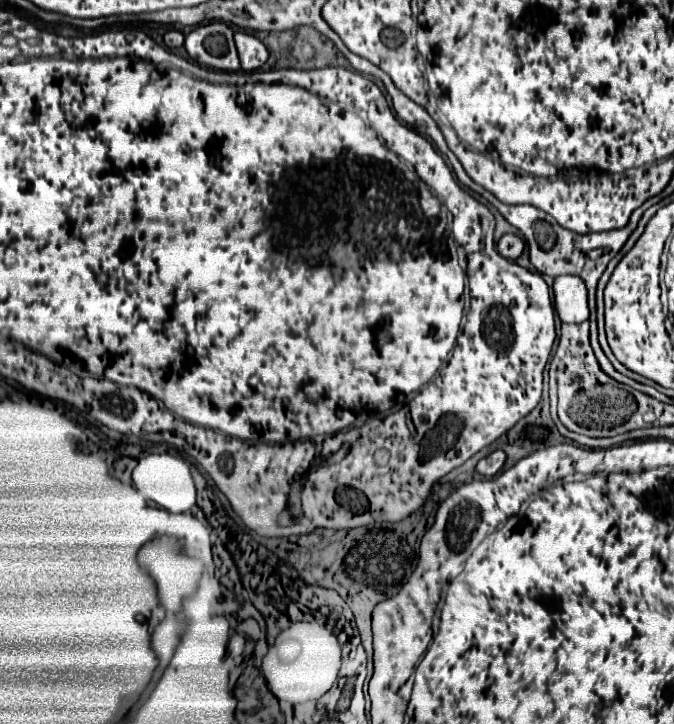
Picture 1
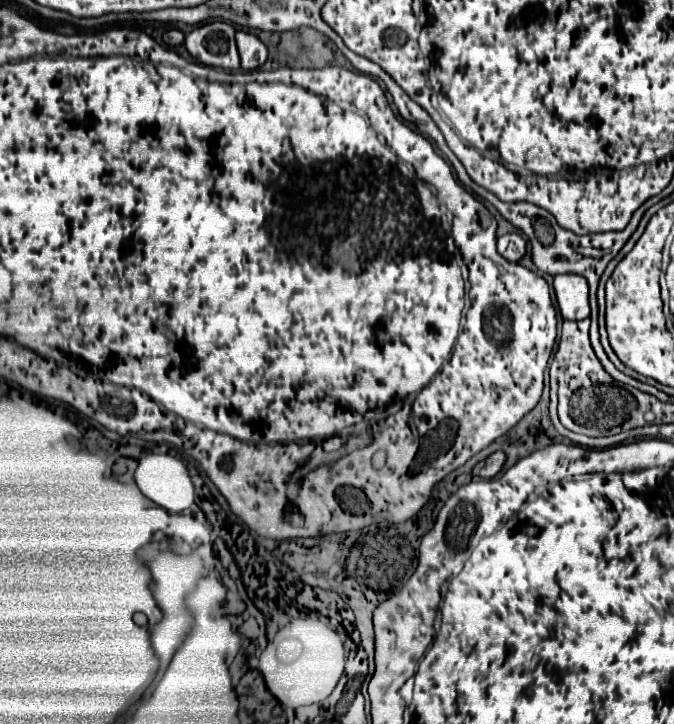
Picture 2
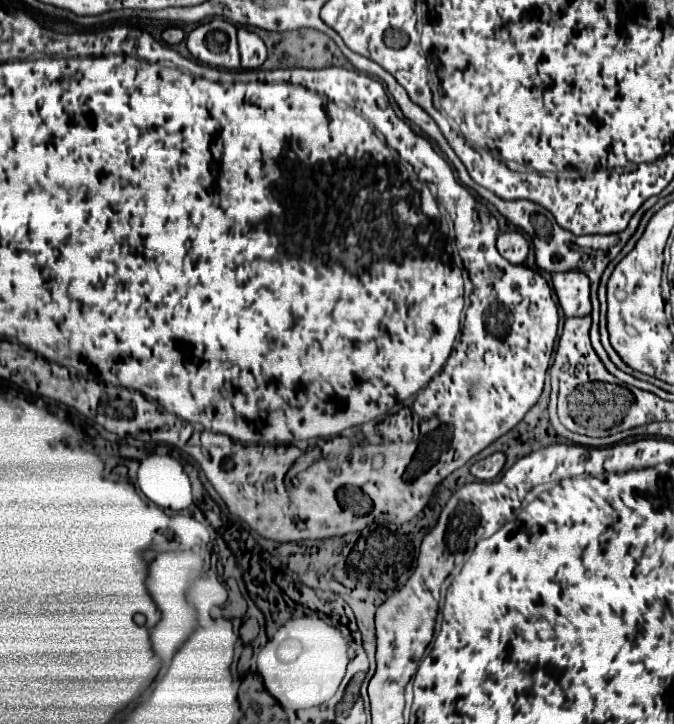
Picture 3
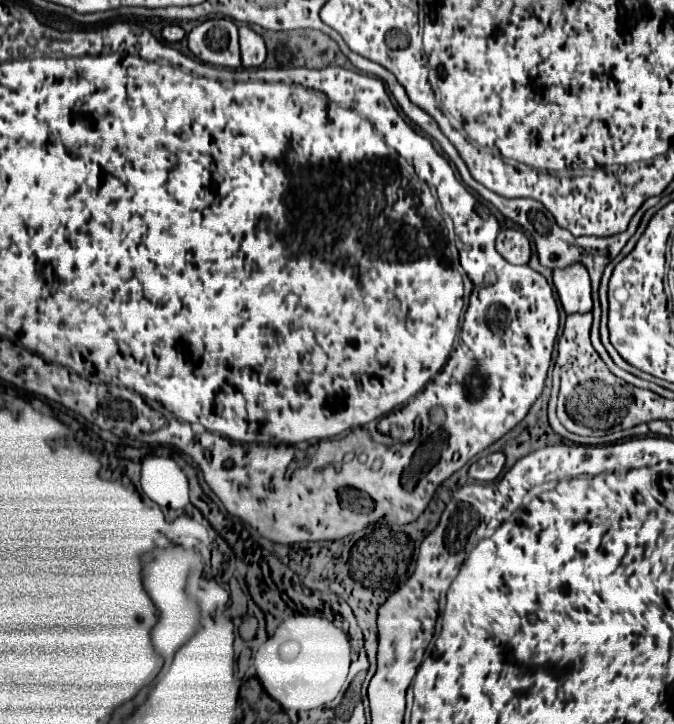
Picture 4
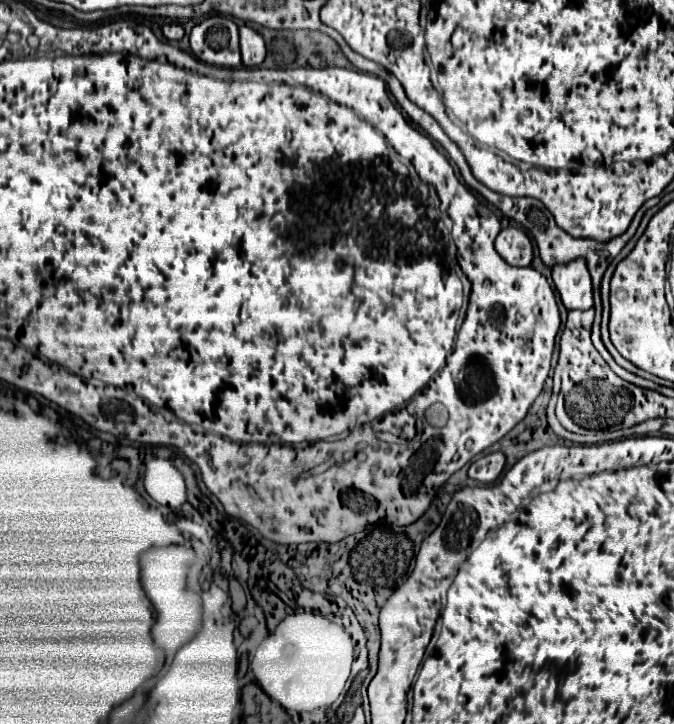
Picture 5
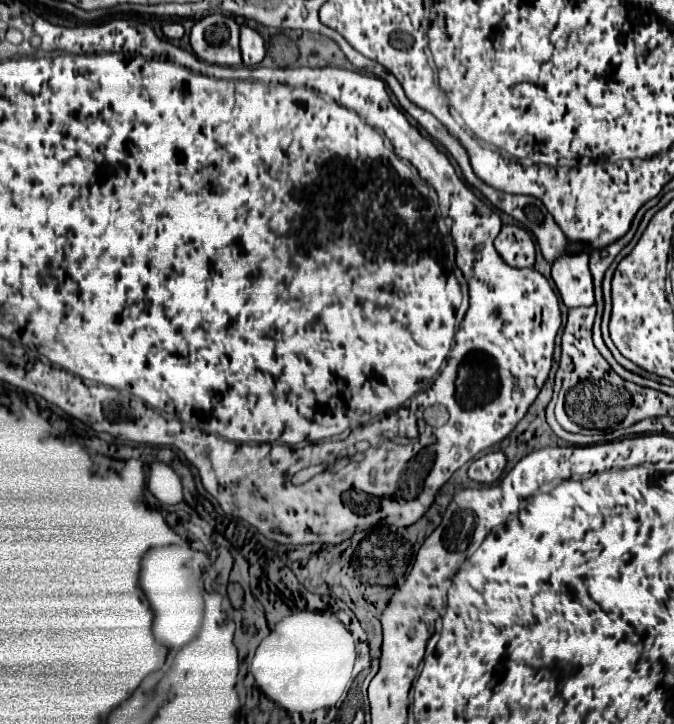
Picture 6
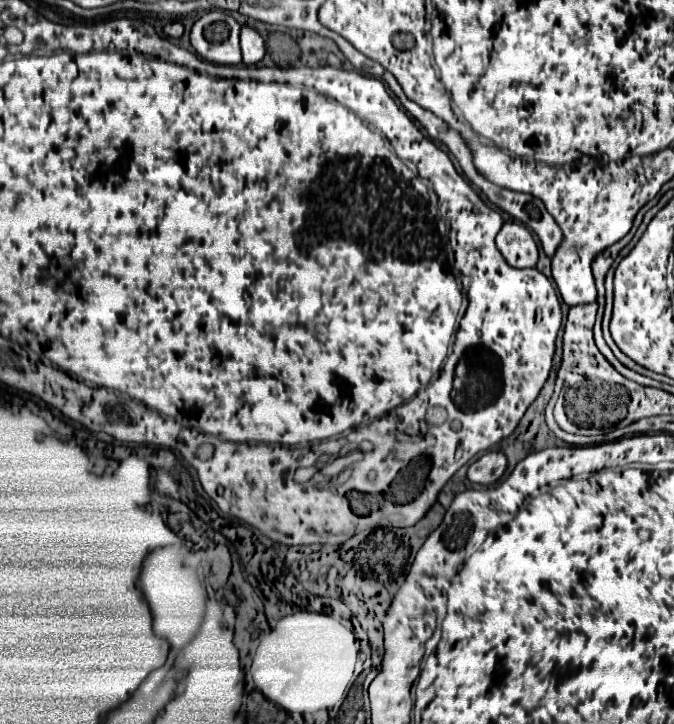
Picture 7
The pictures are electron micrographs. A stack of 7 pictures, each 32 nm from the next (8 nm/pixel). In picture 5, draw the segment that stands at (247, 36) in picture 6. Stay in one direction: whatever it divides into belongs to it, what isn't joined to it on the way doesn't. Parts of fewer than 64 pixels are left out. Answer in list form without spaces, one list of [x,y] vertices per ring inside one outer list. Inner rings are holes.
[[[240,26],[240,52],[244,66],[260,66],[266,56],[264,38],[256,30]]]

